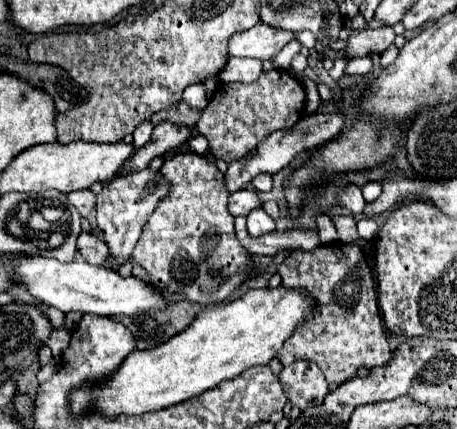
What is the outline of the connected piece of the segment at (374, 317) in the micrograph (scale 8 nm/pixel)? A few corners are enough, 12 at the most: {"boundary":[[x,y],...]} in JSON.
{"boundary":[[357,244],[295,250],[277,272],[315,300],[275,354],[331,386],[387,364]]}

